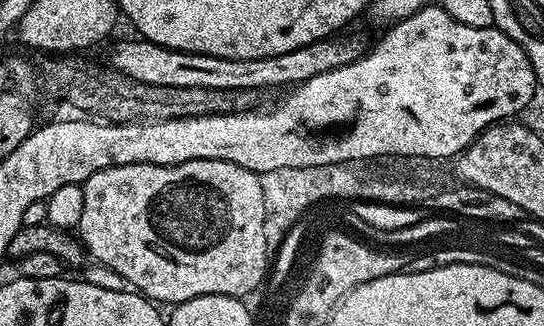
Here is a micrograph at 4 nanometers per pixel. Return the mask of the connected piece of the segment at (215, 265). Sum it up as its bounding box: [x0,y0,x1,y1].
[77,159,269,307]

